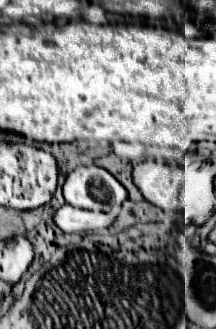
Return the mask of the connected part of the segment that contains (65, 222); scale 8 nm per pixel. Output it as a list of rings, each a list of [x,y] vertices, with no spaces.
[[[64,205],[56,211],[54,221],[64,233],[86,233],[86,231],[108,229],[114,223],[114,217],[110,213],[86,211],[72,205]]]

